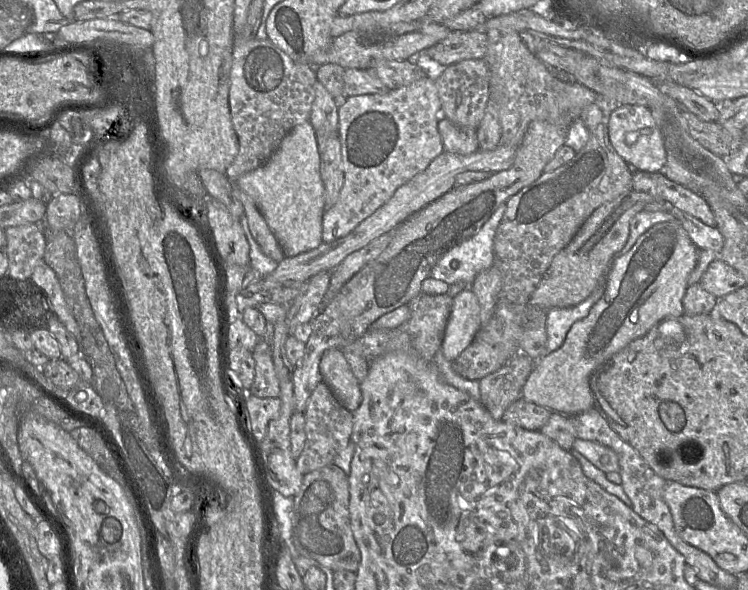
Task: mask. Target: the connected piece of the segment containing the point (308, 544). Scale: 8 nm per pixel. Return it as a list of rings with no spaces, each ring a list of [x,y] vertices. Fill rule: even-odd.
[[[334,463],[303,476],[300,490],[293,497],[291,537],[297,552],[331,571],[356,573],[361,561],[350,524],[348,475]]]

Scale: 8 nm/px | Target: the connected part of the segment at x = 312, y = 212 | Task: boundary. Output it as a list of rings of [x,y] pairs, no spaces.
[[[310,121],[292,128],[267,162],[240,176],[237,184],[263,214],[285,258],[308,252],[323,243],[325,188],[319,170],[317,136]]]

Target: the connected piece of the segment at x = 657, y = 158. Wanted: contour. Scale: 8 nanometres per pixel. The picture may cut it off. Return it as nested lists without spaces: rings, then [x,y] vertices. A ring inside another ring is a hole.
[[[618,105],[611,113],[608,124],[609,140],[616,153],[633,170],[660,172],[666,163],[663,139],[648,107]]]

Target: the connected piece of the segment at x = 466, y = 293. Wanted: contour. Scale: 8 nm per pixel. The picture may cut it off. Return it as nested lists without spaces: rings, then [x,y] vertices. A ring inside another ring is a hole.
[[[465,288],[453,296],[441,346],[444,357],[454,361],[472,343],[480,327],[478,299],[471,288]]]

